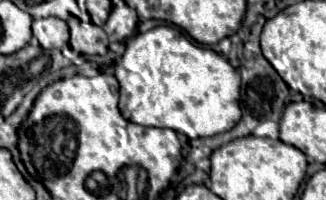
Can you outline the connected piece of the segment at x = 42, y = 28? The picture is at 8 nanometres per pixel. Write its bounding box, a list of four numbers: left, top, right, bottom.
[32,17,70,49]

